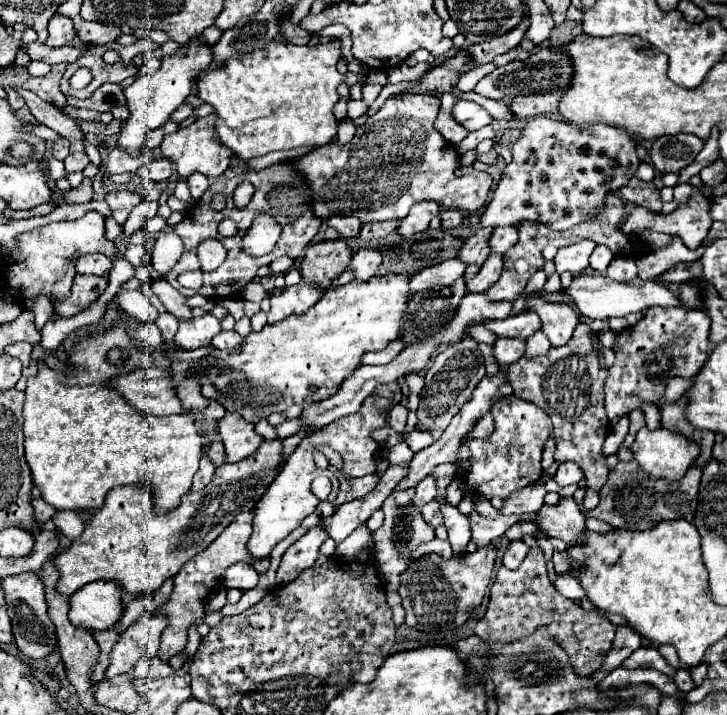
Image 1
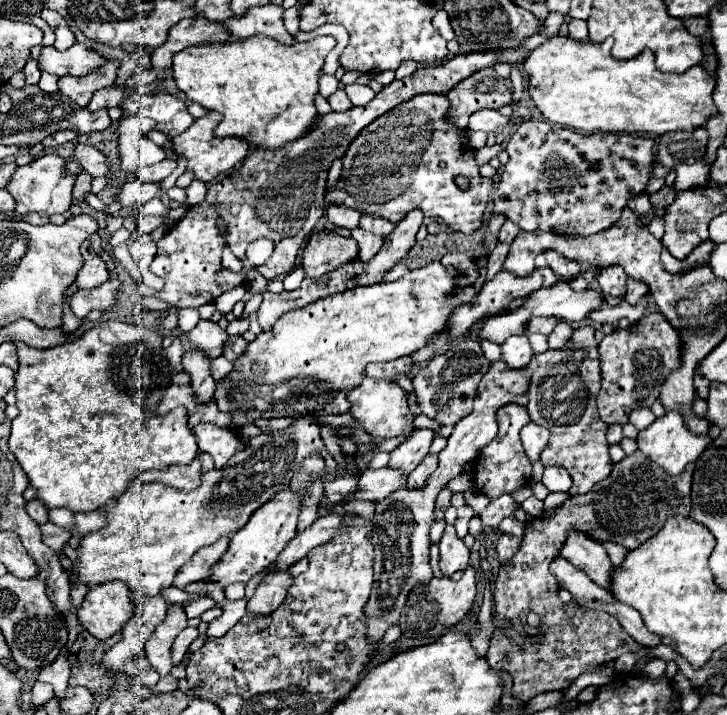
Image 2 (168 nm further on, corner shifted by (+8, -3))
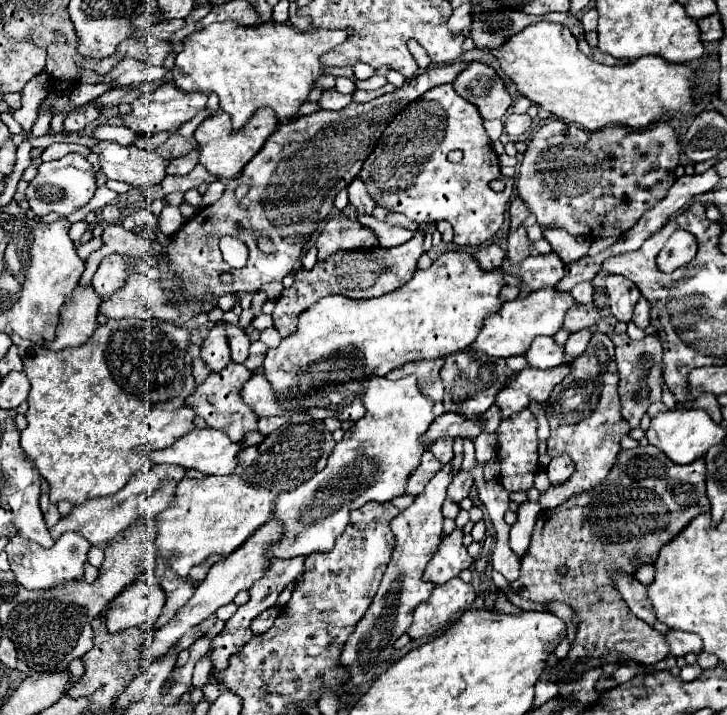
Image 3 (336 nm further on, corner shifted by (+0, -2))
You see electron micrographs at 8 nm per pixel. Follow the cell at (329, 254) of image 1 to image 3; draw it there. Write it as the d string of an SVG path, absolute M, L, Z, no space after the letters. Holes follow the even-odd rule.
M341 211L325 223L317 239L319 259L327 259L327 255L333 255L335 251L341 249L375 249L375 247L379 247L377 235L359 221L351 221Z

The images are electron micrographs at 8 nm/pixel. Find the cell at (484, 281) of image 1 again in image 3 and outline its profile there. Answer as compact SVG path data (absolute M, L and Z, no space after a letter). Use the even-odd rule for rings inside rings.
M519 225L515 231L509 233L507 237L507 259L513 265L519 265L521 259L531 255L531 241L527 237L527 231L523 225Z

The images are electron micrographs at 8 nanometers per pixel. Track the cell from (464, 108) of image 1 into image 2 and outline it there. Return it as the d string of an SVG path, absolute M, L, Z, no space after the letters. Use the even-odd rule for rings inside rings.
M481 108L477 112L473 112L473 116L469 118L469 130L483 130L483 132L495 132L497 128L505 126L509 122L507 116L501 116L497 110L489 110L489 108Z

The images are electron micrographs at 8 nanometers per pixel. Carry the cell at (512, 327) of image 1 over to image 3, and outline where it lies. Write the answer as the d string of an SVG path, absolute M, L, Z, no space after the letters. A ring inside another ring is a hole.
M593 303L591 305L579 305L579 307L573 307L573 311L567 311L565 327L575 333L581 329L595 327L599 319L601 319L601 313Z

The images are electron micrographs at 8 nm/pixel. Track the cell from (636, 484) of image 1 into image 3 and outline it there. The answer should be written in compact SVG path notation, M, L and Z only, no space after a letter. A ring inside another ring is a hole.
M653 445L635 447L629 451L619 451L617 463L613 465L613 471L609 471L609 479L605 479L601 487L585 491L585 495L573 495L573 499L567 499L561 507L539 513L531 545L521 559L521 575L517 581L511 583L511 589L519 597L535 603L567 603L581 619L575 643L571 645L567 659L561 661L557 671L551 669L555 683L567 683L573 677L589 669L603 667L607 663L637 661L641 665L655 665L669 655L669 645L665 643L665 637L659 631L653 631L645 621L639 621L637 615L633 615L623 603L621 593L615 589L615 583L611 583L611 571L635 575L641 565L653 565L665 543L675 539L677 533L681 533L681 529L685 529L697 515L709 511L705 473L707 469L703 459L697 459L689 465L677 465ZM557 565L567 565L567 575L559 575Z

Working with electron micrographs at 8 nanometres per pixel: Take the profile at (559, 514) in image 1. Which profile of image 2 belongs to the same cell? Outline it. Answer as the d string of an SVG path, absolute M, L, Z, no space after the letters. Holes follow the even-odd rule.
M573 530L565 538L565 544L561 546L561 556L579 570L583 570L585 574L589 574L595 584L609 590L609 576L613 572L613 564L605 548L597 540L585 536L585 532Z

